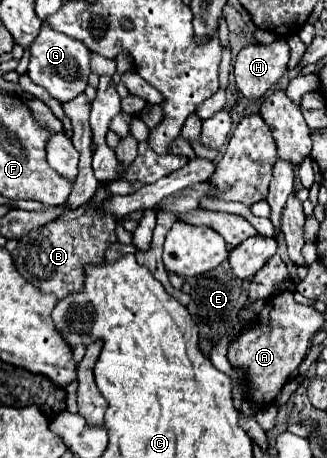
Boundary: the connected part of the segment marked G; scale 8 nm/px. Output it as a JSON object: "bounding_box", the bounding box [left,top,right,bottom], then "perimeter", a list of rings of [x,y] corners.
{"bounding_box":[27,21,91,101],"perimeter":[[[43,21],[39,37],[31,45],[31,63],[27,75],[33,79],[33,83],[45,87],[57,101],[71,101],[87,87],[87,77],[91,73],[89,55],[91,51],[81,41],[75,41],[63,33],[55,33],[55,29]]]}

